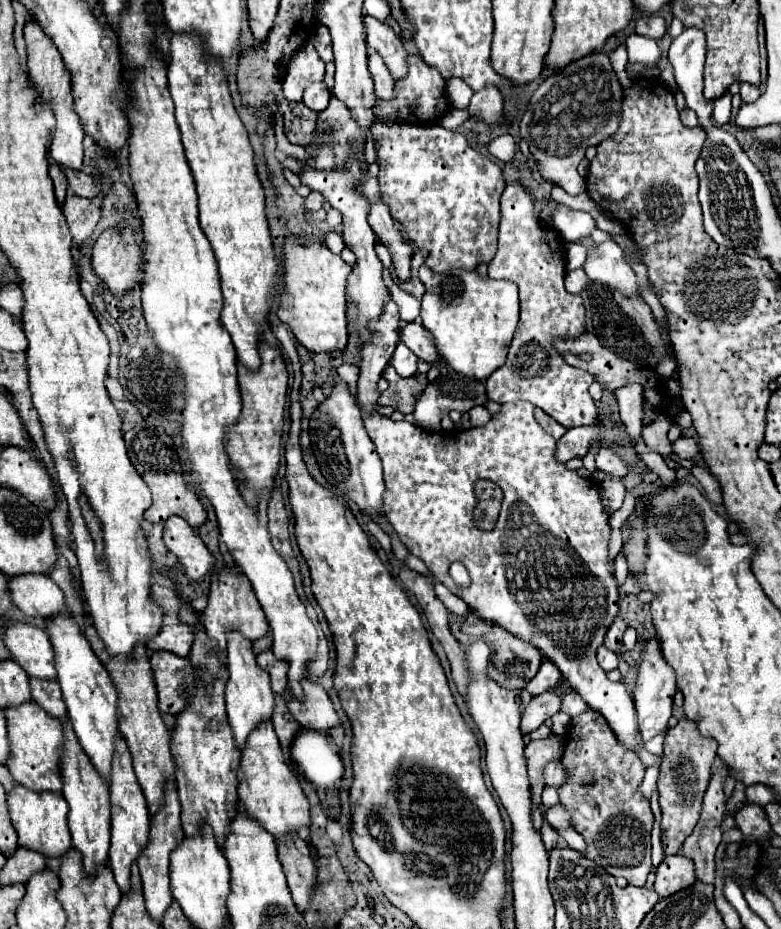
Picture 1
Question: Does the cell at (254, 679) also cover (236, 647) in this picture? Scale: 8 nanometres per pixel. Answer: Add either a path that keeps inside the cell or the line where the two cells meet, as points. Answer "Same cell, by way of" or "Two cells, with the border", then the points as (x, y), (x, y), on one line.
Same cell, by way of (241, 671)

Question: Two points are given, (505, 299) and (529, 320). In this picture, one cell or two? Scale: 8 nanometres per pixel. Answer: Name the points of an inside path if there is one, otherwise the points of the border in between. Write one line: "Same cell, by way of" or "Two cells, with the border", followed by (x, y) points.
Two cells, with the border (486, 381), (495, 370), (498, 370), (505, 364), (508, 349), (516, 332), (520, 316), (518, 286), (510, 280), (494, 279), (488, 275)

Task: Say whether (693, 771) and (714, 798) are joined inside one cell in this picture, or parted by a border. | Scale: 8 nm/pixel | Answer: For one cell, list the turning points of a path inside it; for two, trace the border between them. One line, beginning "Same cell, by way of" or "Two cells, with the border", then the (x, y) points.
Two cells, with the border (680, 853), (685, 840), (693, 833), (699, 821), (703, 798), (712, 775)

